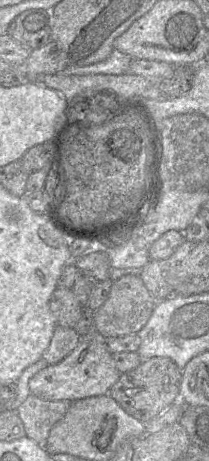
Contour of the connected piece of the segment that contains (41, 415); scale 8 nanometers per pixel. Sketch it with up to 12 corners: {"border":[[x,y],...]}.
{"border":[[30,394],[16,409],[25,436],[44,445],[72,402]]}

